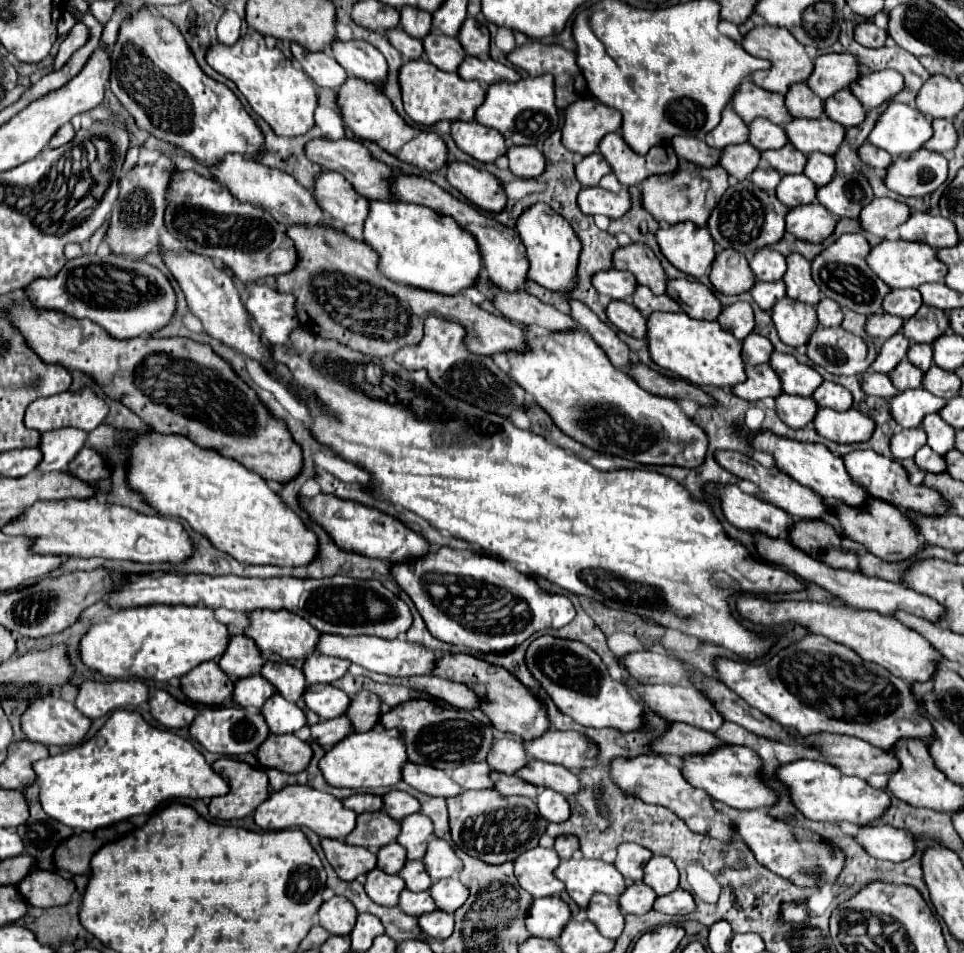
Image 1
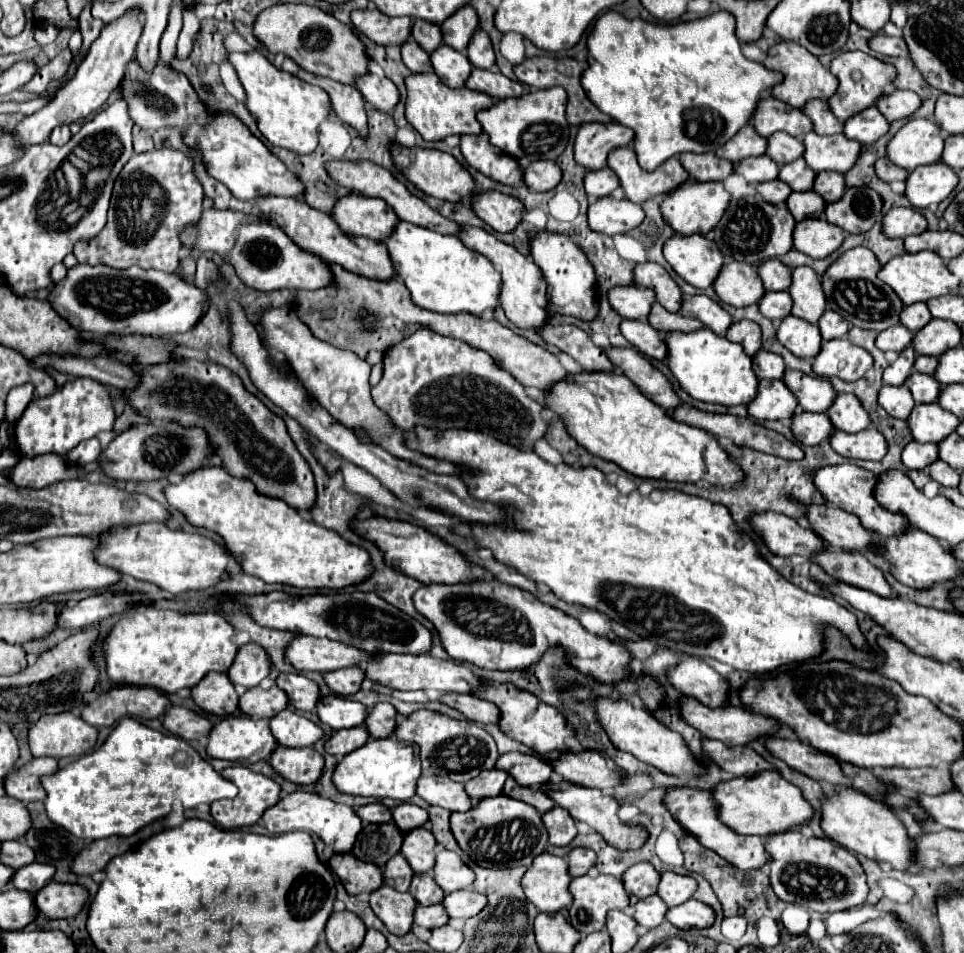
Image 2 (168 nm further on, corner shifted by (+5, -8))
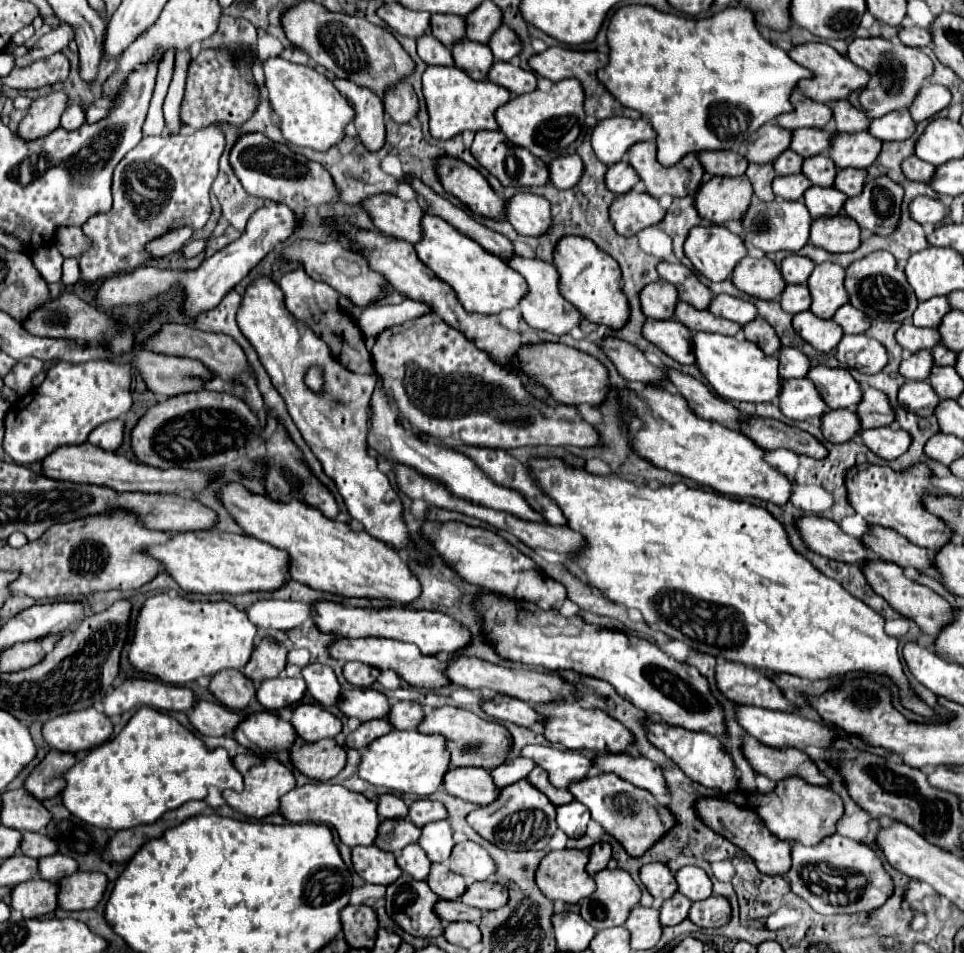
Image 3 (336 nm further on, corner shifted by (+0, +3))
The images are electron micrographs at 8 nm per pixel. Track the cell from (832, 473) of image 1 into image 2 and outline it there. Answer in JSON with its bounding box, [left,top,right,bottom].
[813,463,907,535]

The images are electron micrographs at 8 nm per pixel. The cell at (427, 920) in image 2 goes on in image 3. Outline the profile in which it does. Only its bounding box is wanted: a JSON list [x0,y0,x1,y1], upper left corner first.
[436,900,482,924]

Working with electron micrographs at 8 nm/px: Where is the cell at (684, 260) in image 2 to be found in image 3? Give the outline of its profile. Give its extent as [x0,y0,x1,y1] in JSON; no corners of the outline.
[684,226,748,282]

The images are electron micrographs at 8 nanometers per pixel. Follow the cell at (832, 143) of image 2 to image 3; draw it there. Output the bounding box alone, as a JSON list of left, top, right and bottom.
[828,132,882,168]

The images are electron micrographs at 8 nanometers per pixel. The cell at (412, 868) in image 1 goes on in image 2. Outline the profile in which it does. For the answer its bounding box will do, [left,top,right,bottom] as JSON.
[409,871,445,905]

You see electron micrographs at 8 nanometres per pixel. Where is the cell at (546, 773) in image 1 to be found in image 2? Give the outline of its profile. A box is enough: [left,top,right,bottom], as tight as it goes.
[541,781,647,849]

